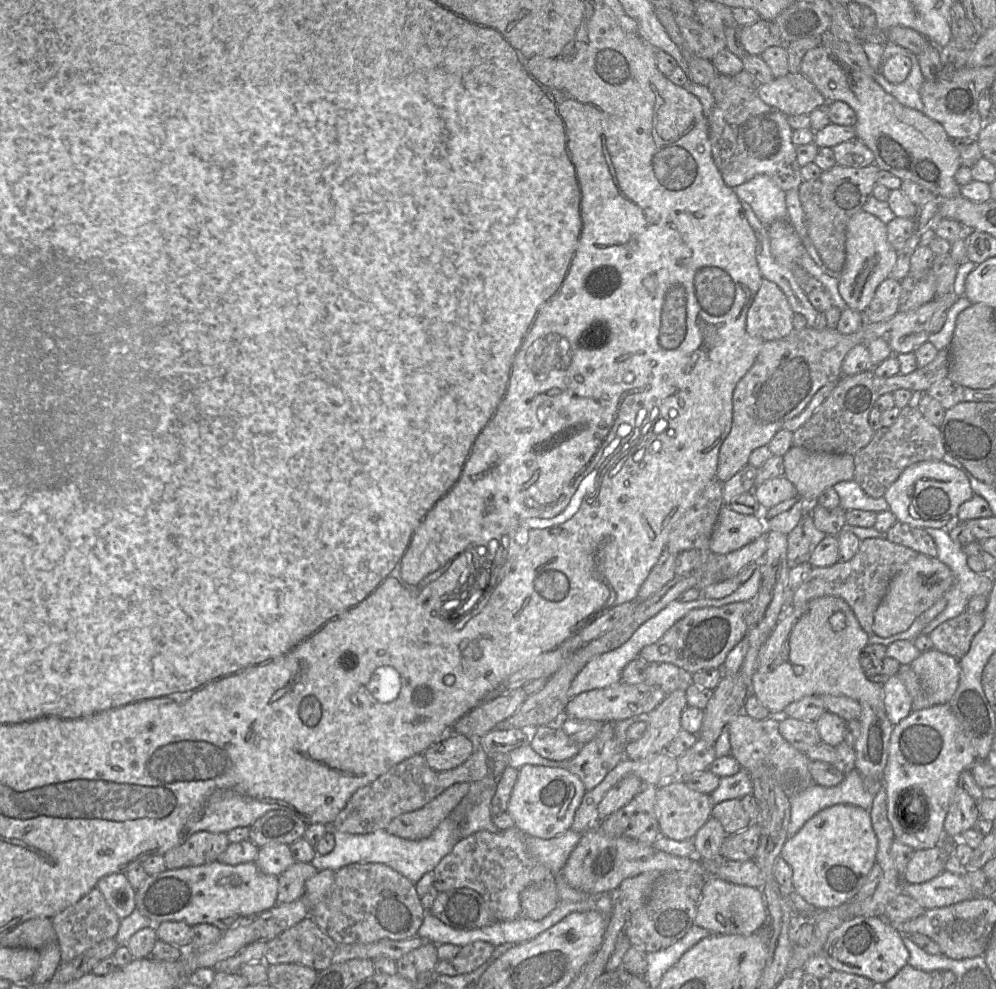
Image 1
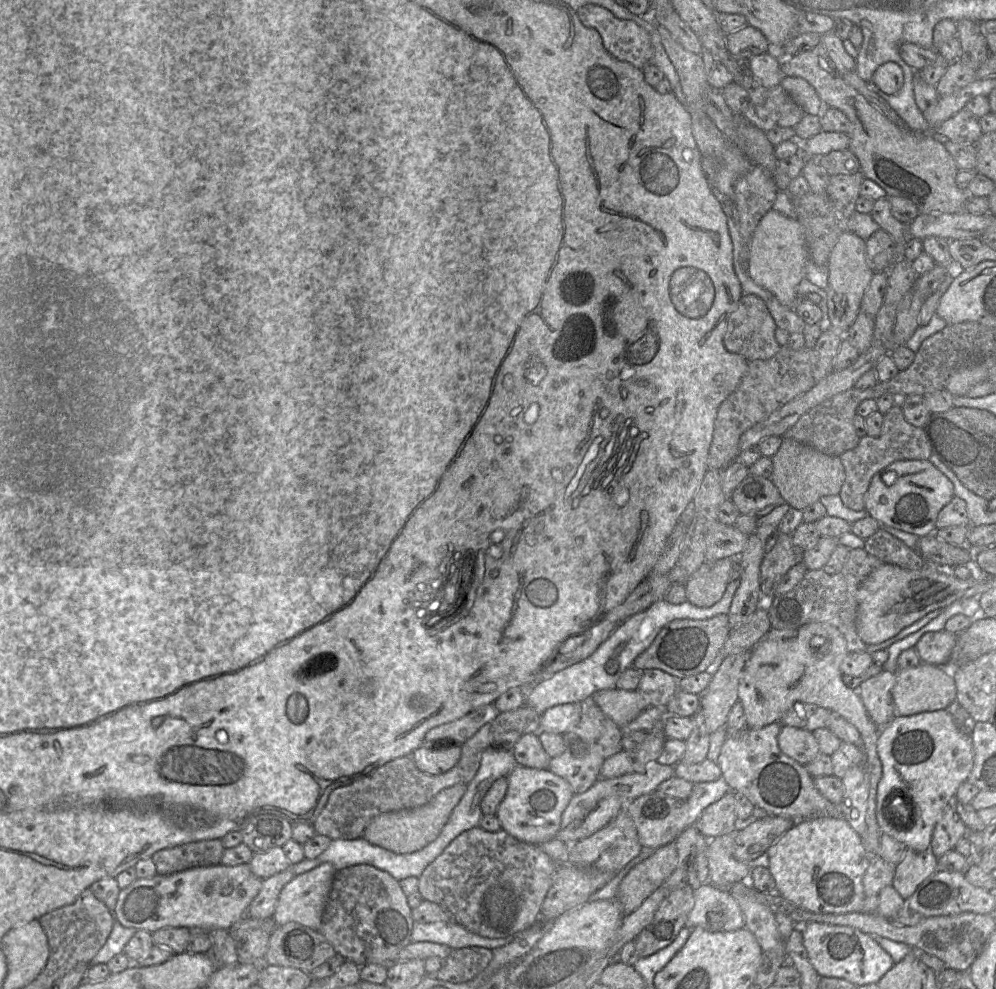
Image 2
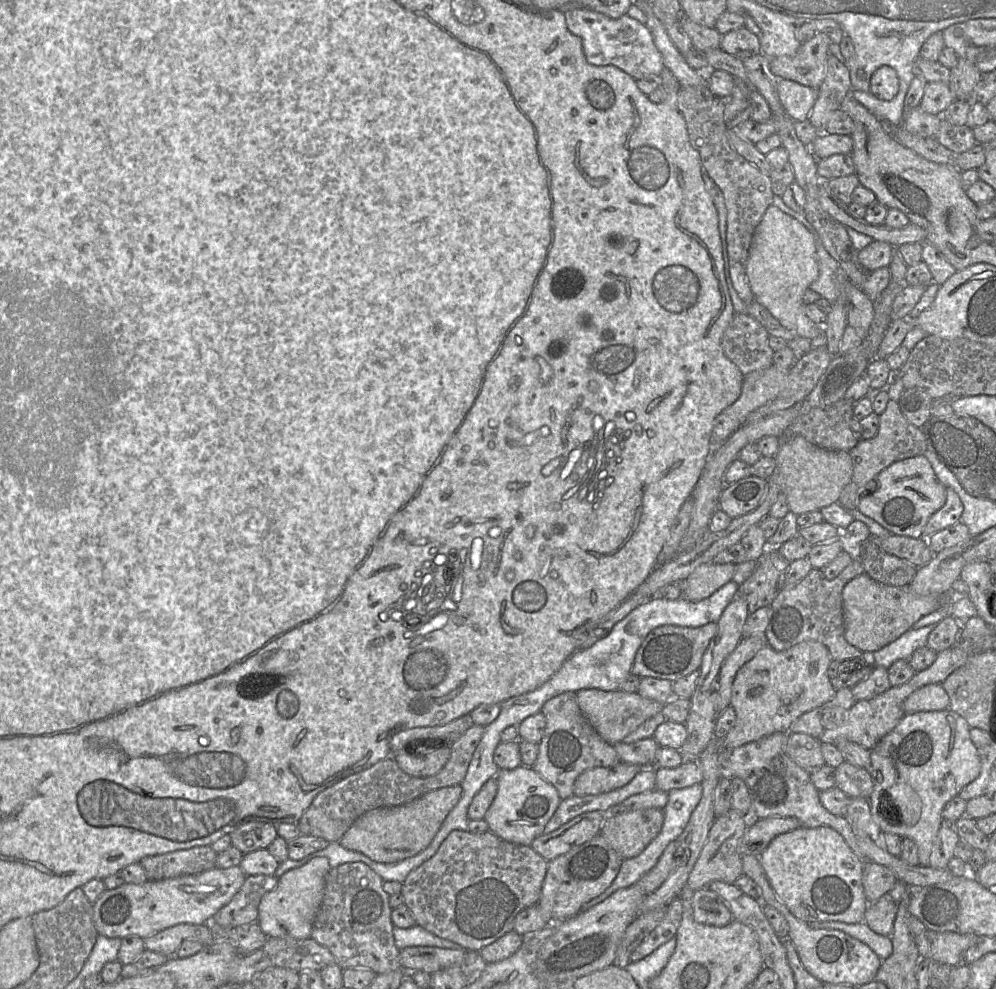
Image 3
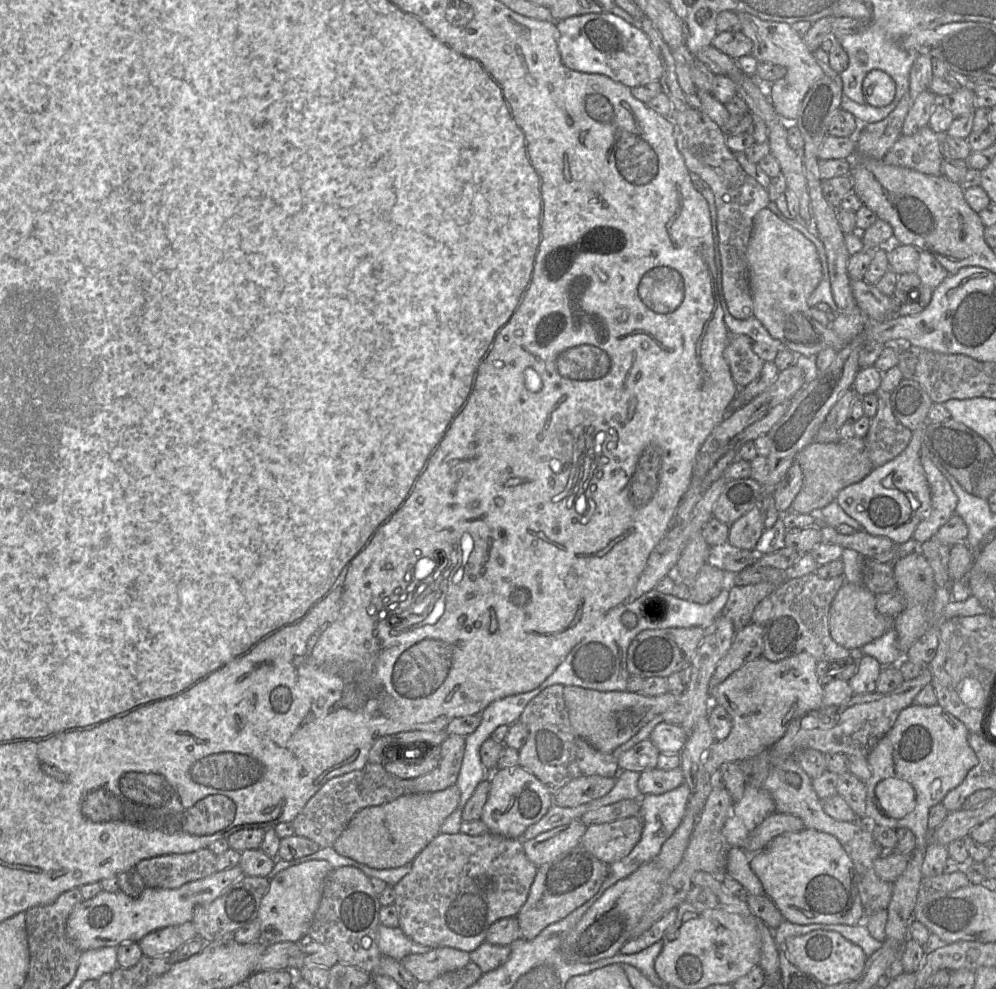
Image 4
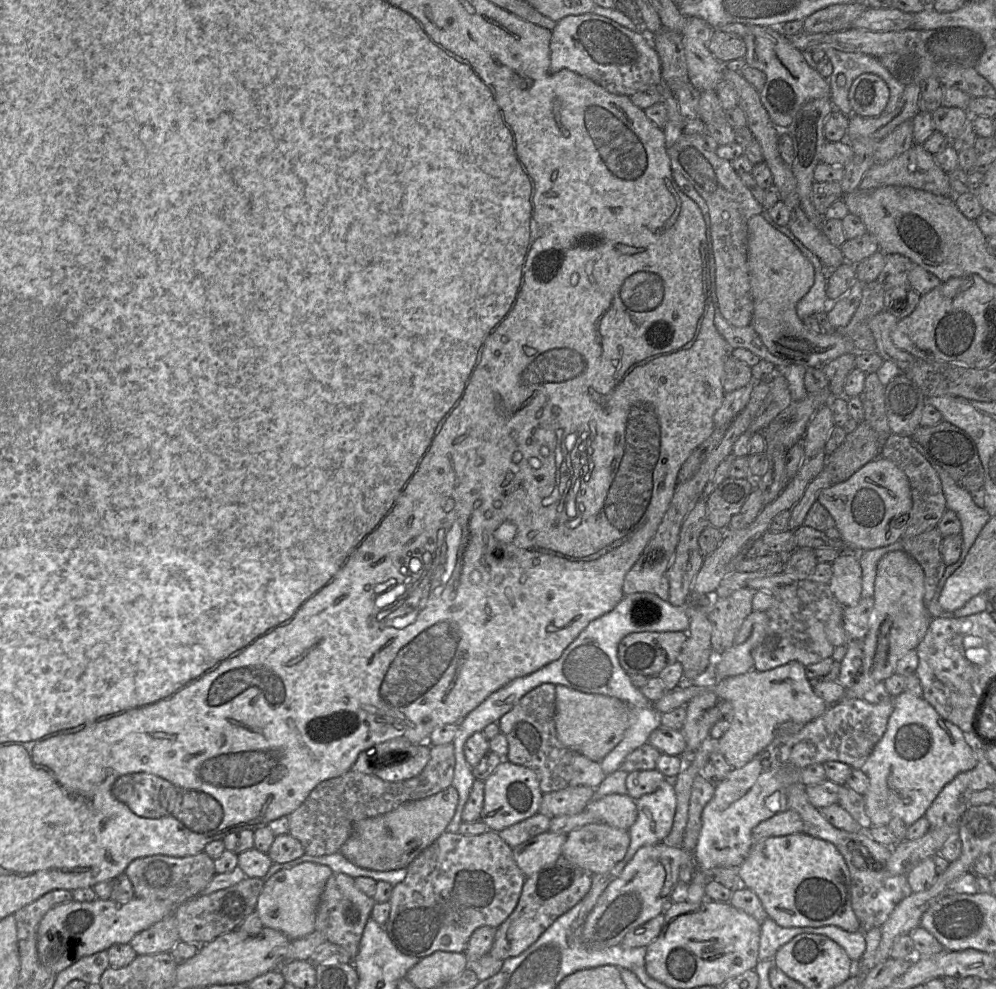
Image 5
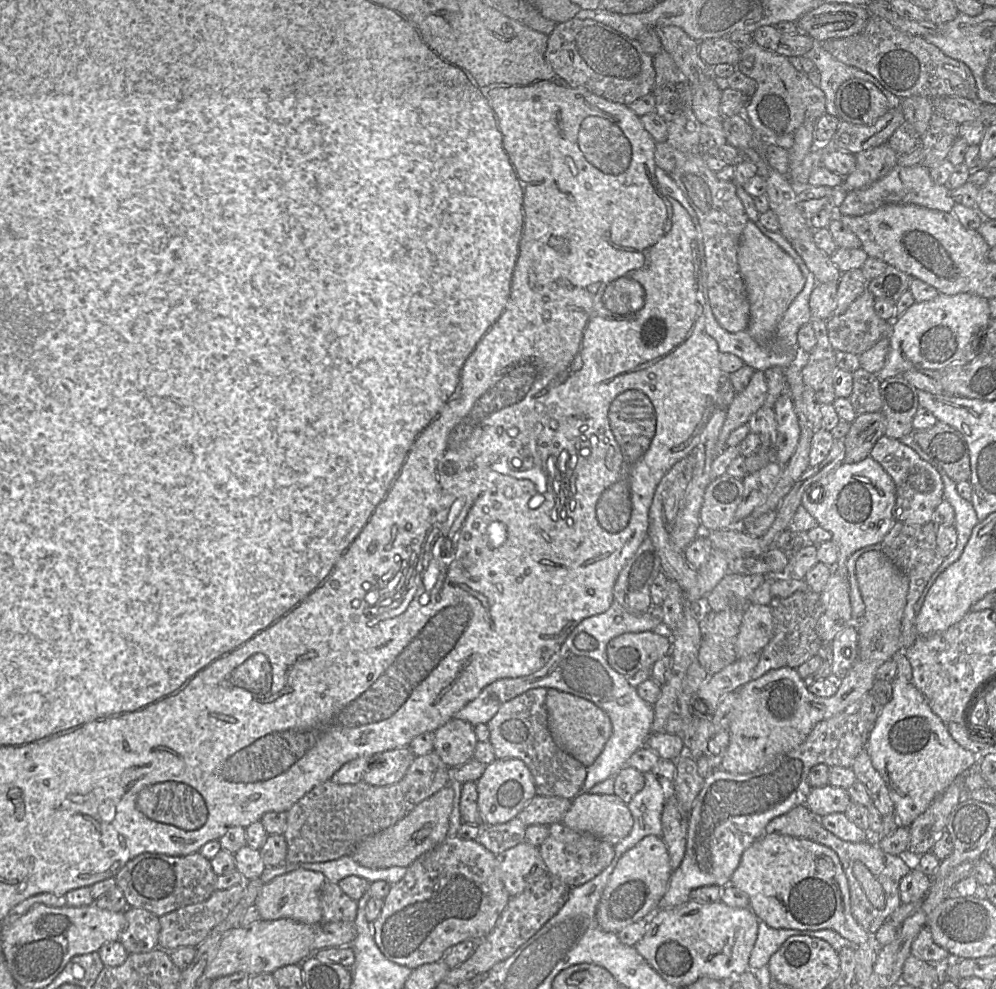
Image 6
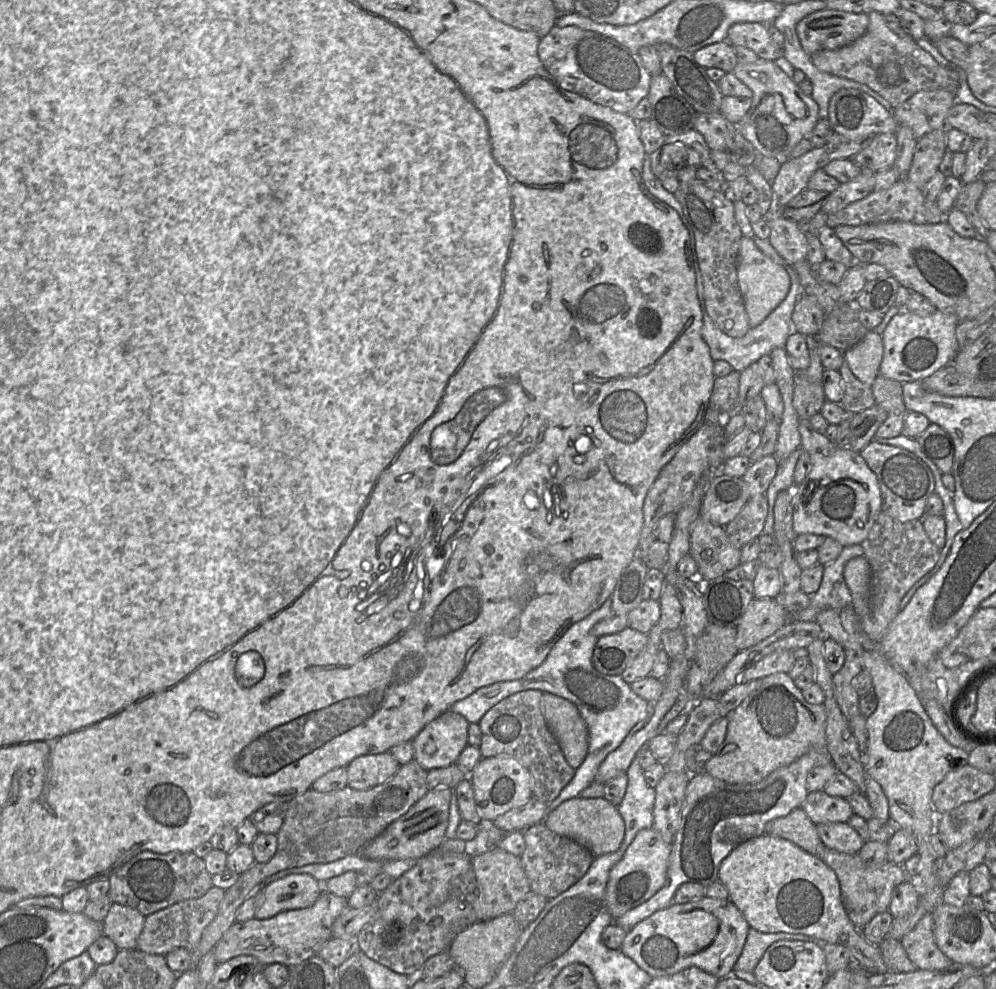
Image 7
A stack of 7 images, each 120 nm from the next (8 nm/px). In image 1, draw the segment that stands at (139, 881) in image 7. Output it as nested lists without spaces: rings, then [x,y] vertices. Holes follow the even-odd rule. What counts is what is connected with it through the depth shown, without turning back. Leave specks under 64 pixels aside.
[[[197,832],[163,855],[166,869],[209,864],[218,860],[229,844],[226,833]]]

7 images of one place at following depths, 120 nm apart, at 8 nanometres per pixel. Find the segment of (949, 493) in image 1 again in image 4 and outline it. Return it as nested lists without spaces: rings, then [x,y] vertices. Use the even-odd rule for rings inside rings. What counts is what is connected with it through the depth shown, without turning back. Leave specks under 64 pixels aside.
[[[928,420],[914,431],[907,448],[883,466],[873,469],[861,481],[843,488],[835,501],[864,531],[876,536],[885,536],[897,545],[912,539],[919,522],[931,507],[931,493],[921,464],[921,447]]]

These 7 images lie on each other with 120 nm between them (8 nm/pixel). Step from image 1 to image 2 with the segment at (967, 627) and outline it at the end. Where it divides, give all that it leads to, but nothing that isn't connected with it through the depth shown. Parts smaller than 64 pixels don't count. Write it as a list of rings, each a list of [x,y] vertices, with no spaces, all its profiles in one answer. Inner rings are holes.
[[[945,630],[929,632],[916,644],[915,648],[922,663],[945,666],[956,644],[957,635]]]

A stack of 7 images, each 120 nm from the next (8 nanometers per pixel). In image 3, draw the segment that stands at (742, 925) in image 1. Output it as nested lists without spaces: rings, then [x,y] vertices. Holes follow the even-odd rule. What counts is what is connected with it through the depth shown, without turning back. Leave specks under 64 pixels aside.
[[[708,887],[694,892],[692,908],[694,920],[704,925],[721,927],[734,920],[724,899]]]

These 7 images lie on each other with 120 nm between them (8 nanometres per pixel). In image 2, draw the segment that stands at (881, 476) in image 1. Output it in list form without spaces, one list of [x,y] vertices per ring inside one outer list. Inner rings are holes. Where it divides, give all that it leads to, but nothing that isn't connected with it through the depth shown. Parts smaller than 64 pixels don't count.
[[[893,406],[884,414],[881,432],[878,436],[862,437],[855,448],[839,456],[845,470],[845,480],[839,496],[848,508],[854,511],[864,510],[865,495],[874,475],[896,461],[928,460],[931,455],[931,446],[925,430],[907,422],[901,407]]]

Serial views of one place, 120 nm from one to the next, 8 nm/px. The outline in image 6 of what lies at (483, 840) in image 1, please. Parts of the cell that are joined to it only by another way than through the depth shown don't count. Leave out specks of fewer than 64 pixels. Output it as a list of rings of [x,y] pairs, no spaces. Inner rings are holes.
[[[459,836],[446,837],[442,843],[417,858],[407,868],[405,876],[398,883],[391,885],[390,891],[384,899],[380,915],[376,920],[374,920],[374,922],[372,922],[373,937],[379,950],[388,960],[413,970],[423,964],[434,963],[442,960],[452,946],[464,940],[482,940],[493,930],[510,898],[510,895],[499,876],[495,854],[490,852],[475,839],[463,839]]]

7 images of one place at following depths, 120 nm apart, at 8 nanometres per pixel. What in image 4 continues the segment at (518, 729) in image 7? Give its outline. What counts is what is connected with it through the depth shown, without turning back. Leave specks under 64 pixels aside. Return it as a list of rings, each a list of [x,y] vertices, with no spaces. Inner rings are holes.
[[[551,685],[530,700],[519,722],[528,729],[528,738],[519,751],[519,766],[535,775],[554,796],[571,780],[590,775],[616,777],[620,771],[618,758],[603,753],[573,731],[563,697],[564,686]]]

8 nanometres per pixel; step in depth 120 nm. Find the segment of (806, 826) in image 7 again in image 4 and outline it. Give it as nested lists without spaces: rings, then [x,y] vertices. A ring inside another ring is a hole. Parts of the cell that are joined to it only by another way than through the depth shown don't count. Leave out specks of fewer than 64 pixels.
[[[774,812],[756,826],[741,848],[749,854],[755,854],[766,848],[775,837],[788,832],[797,832],[804,828],[804,823],[800,818]]]

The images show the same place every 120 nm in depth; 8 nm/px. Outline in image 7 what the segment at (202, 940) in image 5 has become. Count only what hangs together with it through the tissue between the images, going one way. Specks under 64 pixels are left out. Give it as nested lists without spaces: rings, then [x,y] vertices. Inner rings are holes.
[[[213,886],[200,898],[184,900],[146,916],[136,949],[154,955],[166,955],[178,948],[195,950],[204,930],[216,917],[224,895],[225,890]]]

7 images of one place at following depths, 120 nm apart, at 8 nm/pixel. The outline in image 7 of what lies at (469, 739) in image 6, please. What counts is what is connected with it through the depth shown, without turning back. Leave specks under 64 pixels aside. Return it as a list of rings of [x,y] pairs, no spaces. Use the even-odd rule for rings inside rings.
[[[445,711],[412,739],[413,759],[425,770],[455,764],[468,745],[469,724],[460,713]]]

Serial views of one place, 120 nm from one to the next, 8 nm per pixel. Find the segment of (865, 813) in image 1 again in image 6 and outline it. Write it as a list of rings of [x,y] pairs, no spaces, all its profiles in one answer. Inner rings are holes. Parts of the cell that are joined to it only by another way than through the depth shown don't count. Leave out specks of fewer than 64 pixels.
[[[763,835],[744,851],[729,885],[748,896],[749,908],[771,928],[833,930],[854,947],[872,941],[851,913],[848,881],[839,857],[810,839]]]

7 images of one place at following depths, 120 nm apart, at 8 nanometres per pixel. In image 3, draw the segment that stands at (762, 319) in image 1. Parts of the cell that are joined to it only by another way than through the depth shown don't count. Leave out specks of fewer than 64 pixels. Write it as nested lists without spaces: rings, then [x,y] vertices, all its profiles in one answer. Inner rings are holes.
[[[734,313],[722,337],[725,356],[745,376],[773,364],[774,351],[768,344],[767,330],[753,317]]]

